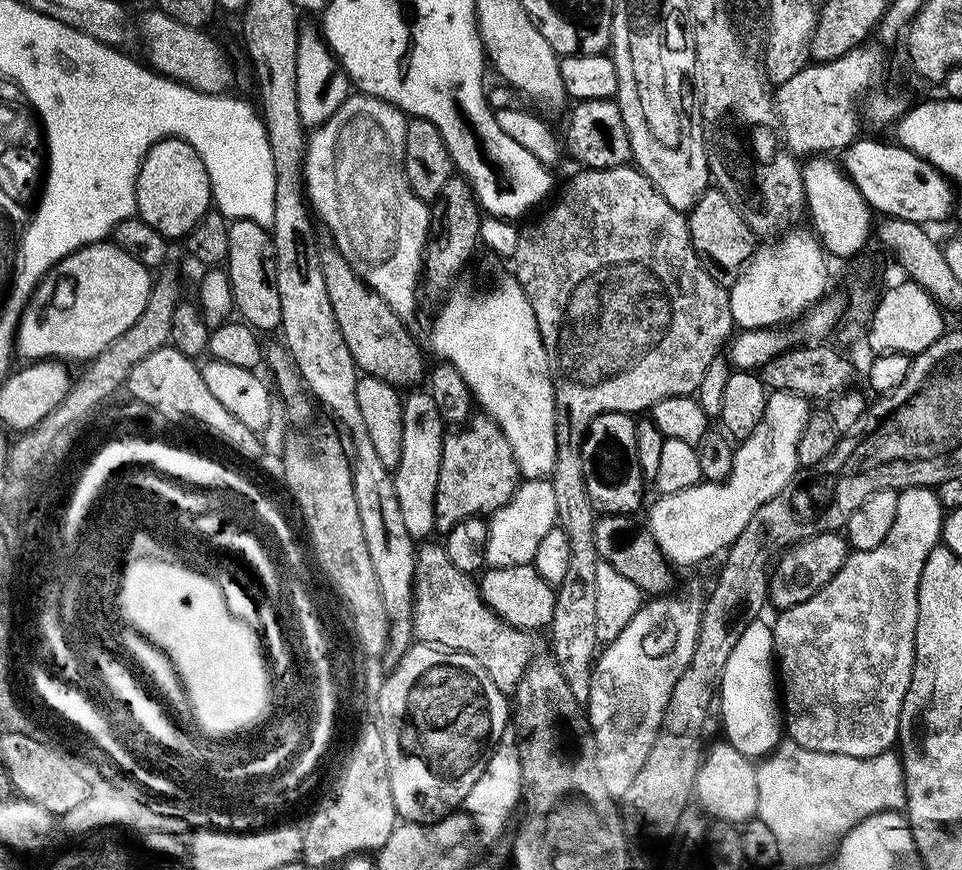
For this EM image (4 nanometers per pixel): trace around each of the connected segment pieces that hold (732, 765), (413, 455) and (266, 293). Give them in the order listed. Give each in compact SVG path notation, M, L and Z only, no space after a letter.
M727 742L716 744L703 753L700 768L696 771L694 785L695 803L700 803L712 815L713 821L726 820L737 826L753 819L757 815L758 782L757 765L749 757L742 755Z
M427 390L409 392L412 393L403 397L402 458L394 469L393 482L398 507L402 510L403 525L406 526L412 538L420 542L431 537L428 535L433 535L436 526L434 498L438 490L438 474L442 462L446 422L441 418L438 406L434 406L434 398Z
M233 220L228 225L228 259L226 271L232 288L232 302L239 319L256 329L257 333L276 332L281 327L282 301L279 298L276 277L275 246L272 233L258 222Z

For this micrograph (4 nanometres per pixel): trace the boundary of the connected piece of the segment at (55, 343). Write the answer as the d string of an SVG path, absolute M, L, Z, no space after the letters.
M115 242L88 244L77 252L71 252L49 275L41 279L27 301L24 310L28 313L28 320L22 317L20 322L24 326L24 352L32 352L32 362L45 358L63 362L92 360L88 352L99 355L96 348L105 351L115 341L112 336L118 338L124 330L134 326L147 304L152 285L150 269Z

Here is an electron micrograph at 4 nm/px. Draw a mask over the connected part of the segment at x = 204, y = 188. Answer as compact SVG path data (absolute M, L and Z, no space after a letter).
M169 136L144 155L136 175L136 216L167 238L187 237L192 227L213 207L206 166L188 140Z

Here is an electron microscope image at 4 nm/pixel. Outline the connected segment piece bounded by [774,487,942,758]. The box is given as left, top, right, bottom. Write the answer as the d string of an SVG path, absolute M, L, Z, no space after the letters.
M905 487L898 495L898 514L894 526L890 526L890 534L882 542L882 546L874 546L874 550L865 552L853 551L848 561L806 602L802 602L793 608L783 609L774 623L775 631L784 641L778 644L778 684L782 689L782 720L786 725L787 739L792 740L798 746L815 752L829 752L830 754L846 754L858 758L877 756L889 751L894 741L900 735L900 711L906 690L910 686L910 674L916 657L914 646L914 634L918 626L918 582L922 578L922 566L930 554L932 548L937 547L938 536L932 531L939 529L942 524L942 508L939 495L931 487Z

